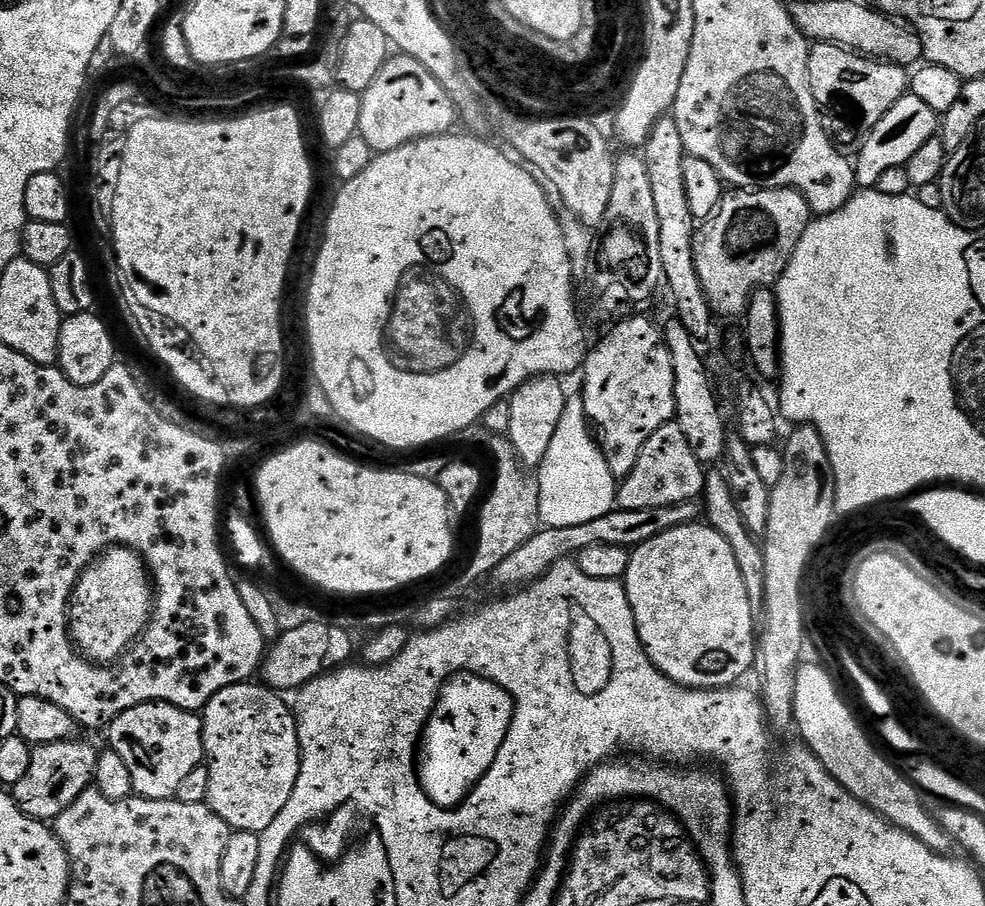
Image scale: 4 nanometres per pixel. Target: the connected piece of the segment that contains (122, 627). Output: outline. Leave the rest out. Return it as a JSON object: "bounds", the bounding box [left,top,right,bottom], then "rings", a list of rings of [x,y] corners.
{"bounds":[70,546,154,666],"rings":[[[119,546],[114,548],[108,548],[104,552],[101,552],[91,564],[88,565],[88,569],[84,571],[78,578],[76,583],[76,588],[72,592],[72,598],[70,601],[70,635],[78,645],[79,651],[83,653],[87,659],[101,665],[108,666],[113,662],[120,659],[137,640],[144,633],[144,629],[148,627],[148,618],[152,614],[152,609],[154,607],[154,588],[150,583],[150,573],[148,570],[148,565],[145,564],[144,559],[141,558],[139,552],[134,548],[121,548]]]}

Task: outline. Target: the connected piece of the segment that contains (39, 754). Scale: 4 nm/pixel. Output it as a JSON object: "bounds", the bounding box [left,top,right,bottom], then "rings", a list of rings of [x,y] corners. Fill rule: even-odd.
{"bounds":[10,738,97,822],"rings":[[[80,738],[37,744],[32,749],[30,770],[22,777],[22,782],[11,785],[10,795],[23,812],[30,818],[45,822],[55,822],[58,814],[78,798],[86,789],[93,787],[92,775],[96,769],[97,749],[83,744]]]}

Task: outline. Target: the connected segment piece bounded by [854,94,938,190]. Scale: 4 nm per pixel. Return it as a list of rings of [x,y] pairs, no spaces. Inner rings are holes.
[[[906,94],[874,126],[869,136],[865,136],[859,145],[860,153],[854,156],[854,167],[856,169],[856,183],[861,189],[875,189],[878,178],[882,178],[886,170],[903,168],[914,158],[914,153],[927,141],[933,139],[938,132],[938,113],[930,110],[922,98]]]

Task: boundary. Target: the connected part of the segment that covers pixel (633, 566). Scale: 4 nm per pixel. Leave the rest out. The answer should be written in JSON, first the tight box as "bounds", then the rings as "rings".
{"bounds":[622,522,757,688],"rings":[[[706,522],[683,524],[666,530],[666,534],[658,534],[658,538],[650,538],[650,542],[642,542],[637,548],[631,549],[630,566],[622,581],[626,594],[630,598],[630,610],[634,610],[634,622],[638,630],[638,638],[654,666],[666,678],[678,682],[683,688],[731,688],[739,685],[744,675],[753,671],[756,663],[757,625],[752,625],[754,609],[750,606],[750,598],[746,594],[746,585],[742,582],[742,573],[738,570],[738,561],[734,558],[734,550],[730,550],[730,542],[718,534]]]}

